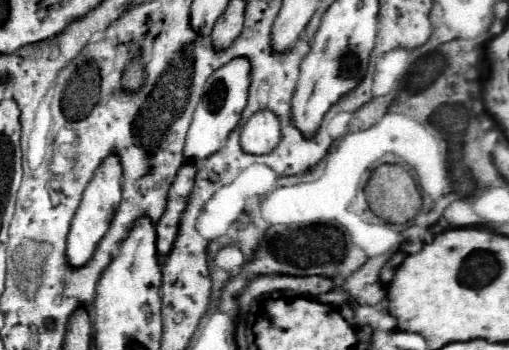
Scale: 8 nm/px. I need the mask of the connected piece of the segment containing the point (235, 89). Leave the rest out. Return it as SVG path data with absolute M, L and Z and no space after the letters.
M237 56L229 60L225 66L217 68L205 86L205 96L201 98L193 122L189 126L187 142L185 142L185 158L193 158L195 162L207 158L209 154L221 150L229 132L239 124L241 112L247 104L247 94L251 86L251 60L247 56Z

